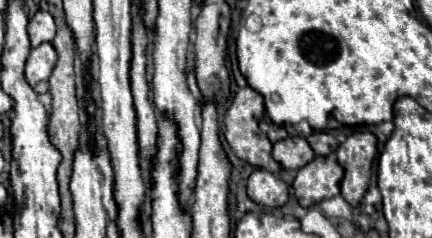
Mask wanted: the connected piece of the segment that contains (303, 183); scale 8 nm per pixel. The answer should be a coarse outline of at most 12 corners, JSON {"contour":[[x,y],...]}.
{"contour":[[336,153],[304,165],[292,187],[302,207],[340,195]]}

